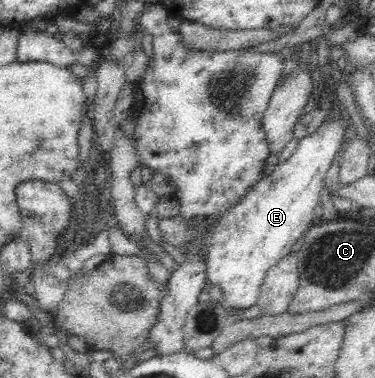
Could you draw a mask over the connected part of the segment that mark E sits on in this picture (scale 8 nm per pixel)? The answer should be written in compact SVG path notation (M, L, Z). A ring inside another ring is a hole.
M338 102L337 107L333 103L330 107L331 119L311 135L300 139L293 154L278 164L271 174L259 179L257 185L245 191L241 201L229 207L217 219L217 223L213 223L213 227L201 230L188 227L178 215L160 219L158 223L162 239L183 252L187 245L193 245L199 238L198 243L206 251L204 261L208 264L207 280L222 290L222 305L229 312L249 309L257 303L266 274L281 259L291 254L297 239L316 222L314 211L318 207L327 170L350 128ZM205 230L207 233L204 233Z

